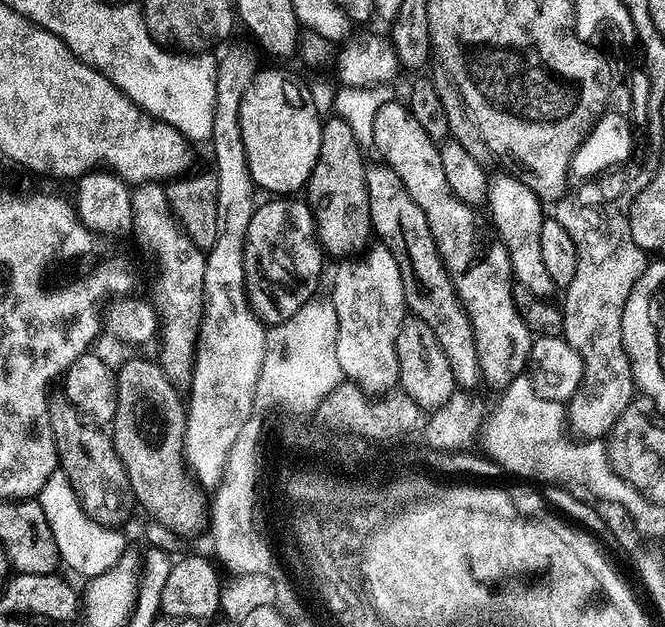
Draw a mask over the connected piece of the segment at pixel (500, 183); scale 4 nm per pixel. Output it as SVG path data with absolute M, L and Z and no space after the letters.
M515 175L500 176L488 185L486 208L492 211L492 224L496 227L495 235L504 244L506 254L510 258L512 275L515 283L527 286L533 294L545 298L555 297L558 289L554 278L546 270L542 262L542 222L546 218L545 205L536 197L534 190L526 186Z

